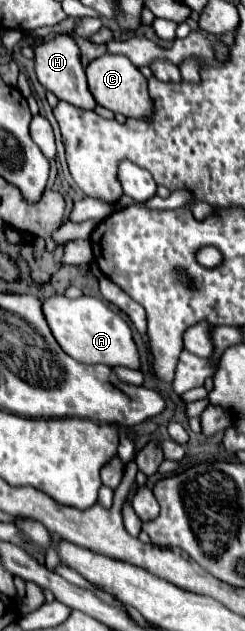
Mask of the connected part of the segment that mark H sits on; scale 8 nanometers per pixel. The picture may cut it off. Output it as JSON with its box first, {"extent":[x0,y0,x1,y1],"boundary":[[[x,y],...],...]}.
{"extent":[34,35,96,109],"boundary":[[[56,35],[54,39],[48,39],[34,47],[36,53],[36,75],[38,81],[44,85],[44,89],[56,93],[60,101],[70,101],[72,105],[82,105],[82,109],[94,109],[96,101],[88,89],[86,73],[78,57],[78,45],[72,35]]]}

